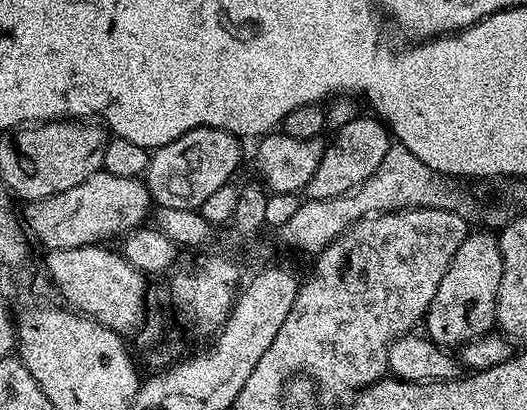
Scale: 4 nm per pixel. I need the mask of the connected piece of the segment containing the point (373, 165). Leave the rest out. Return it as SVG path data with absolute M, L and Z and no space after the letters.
M356 118L347 121L336 129L333 141L326 143L319 159L319 166L315 169L314 177L311 178L307 194L310 201L336 200L346 194L352 193L361 187L379 170L387 150L391 146L391 136L380 123L374 119L363 120Z

